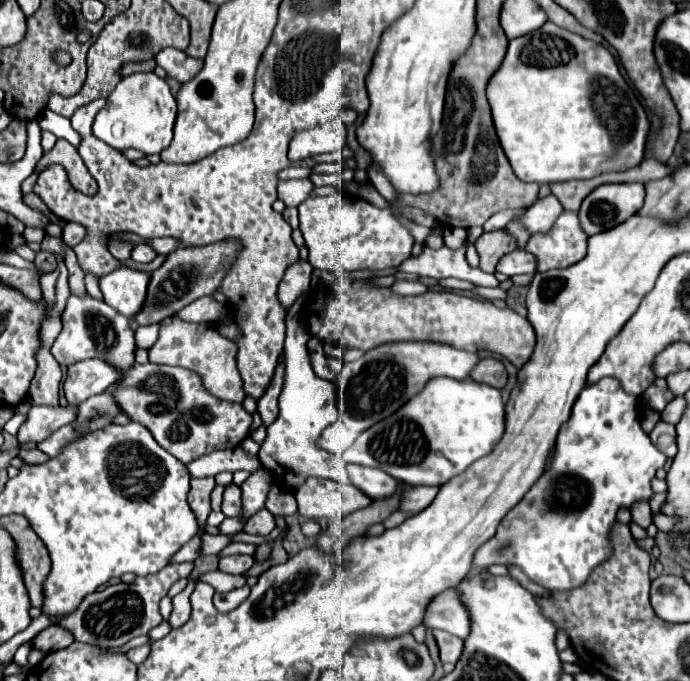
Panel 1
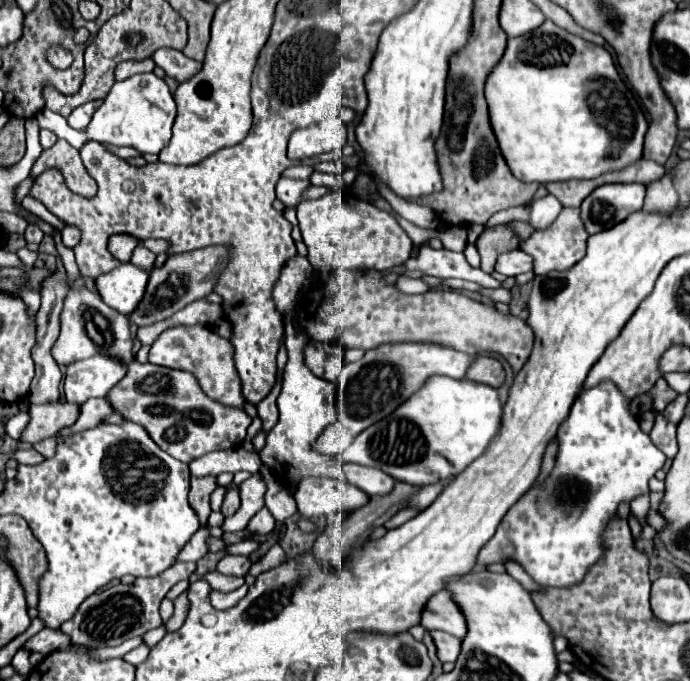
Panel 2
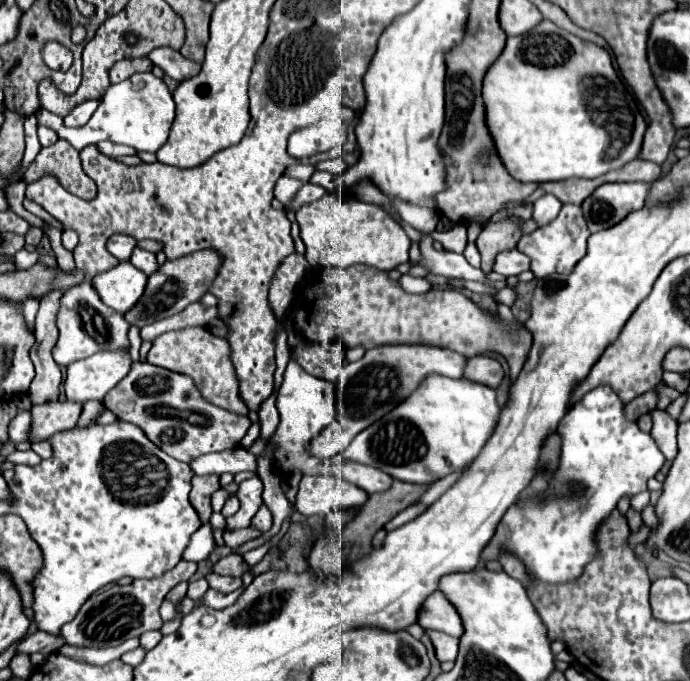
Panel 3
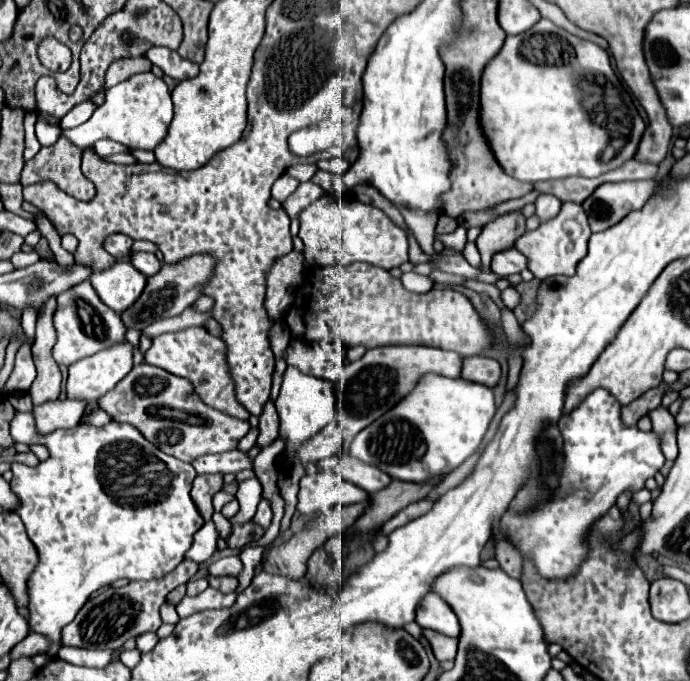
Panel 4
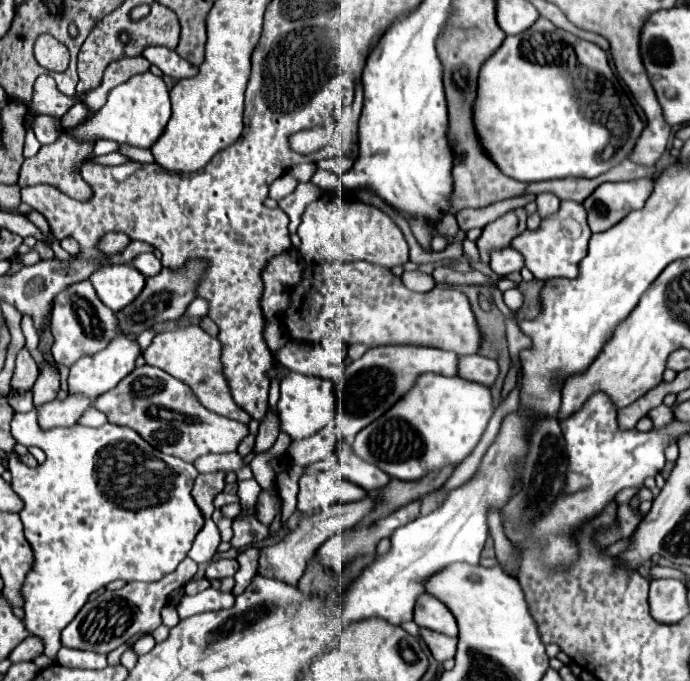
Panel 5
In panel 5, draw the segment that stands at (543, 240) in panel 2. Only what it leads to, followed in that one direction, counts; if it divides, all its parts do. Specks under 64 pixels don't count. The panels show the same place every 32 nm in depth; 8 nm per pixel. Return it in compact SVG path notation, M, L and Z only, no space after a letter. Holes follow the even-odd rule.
M564 200L560 204L560 210L554 216L548 216L542 220L538 230L526 230L520 236L512 240L512 248L516 248L524 260L526 268L538 278L538 280L548 280L556 276L564 278L574 278L578 274L578 264L588 252L588 240L592 232L586 222L586 212L582 204L576 204L572 200Z

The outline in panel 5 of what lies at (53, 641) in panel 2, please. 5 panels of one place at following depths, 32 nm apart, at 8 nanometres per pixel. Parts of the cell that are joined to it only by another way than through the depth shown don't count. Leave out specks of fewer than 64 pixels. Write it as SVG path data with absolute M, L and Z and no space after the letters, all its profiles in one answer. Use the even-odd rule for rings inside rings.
M28 636L26 640L22 640L10 654L12 662L20 662L20 660L34 660L38 654L42 654L44 650L44 642L38 636Z

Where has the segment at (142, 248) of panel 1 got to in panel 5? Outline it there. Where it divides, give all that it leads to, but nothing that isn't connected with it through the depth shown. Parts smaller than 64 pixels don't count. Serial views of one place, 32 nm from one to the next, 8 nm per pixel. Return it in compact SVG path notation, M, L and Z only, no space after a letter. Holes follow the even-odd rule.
M154 254L136 256L136 260L132 260L132 266L136 270L140 270L144 276L156 276L162 270L162 264L160 264L160 260Z

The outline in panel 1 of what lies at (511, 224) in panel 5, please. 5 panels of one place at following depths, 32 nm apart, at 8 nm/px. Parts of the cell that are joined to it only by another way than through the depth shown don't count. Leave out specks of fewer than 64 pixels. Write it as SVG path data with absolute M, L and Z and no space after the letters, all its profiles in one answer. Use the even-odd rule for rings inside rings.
M504 230L482 234L474 242L474 246L476 246L476 252L480 256L480 266L478 268L482 272L496 272L496 264L500 262L500 258L506 256L508 252L516 250L514 238L510 238Z

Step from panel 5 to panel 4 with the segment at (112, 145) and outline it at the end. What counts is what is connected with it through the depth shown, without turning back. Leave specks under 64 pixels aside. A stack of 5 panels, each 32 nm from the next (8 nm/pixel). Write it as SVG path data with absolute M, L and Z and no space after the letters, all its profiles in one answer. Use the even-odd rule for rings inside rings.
M99 140L93 146L95 152L102 157L117 153L130 153L130 149L112 140Z

